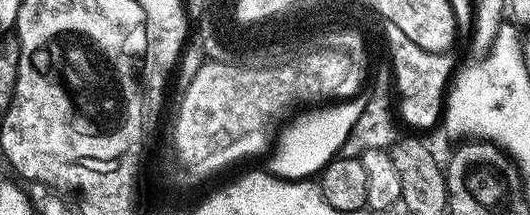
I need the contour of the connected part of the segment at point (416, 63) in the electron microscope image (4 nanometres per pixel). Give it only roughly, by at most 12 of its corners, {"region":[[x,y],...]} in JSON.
{"region":[[385,22],[394,95],[413,132],[439,124],[452,55]]}

